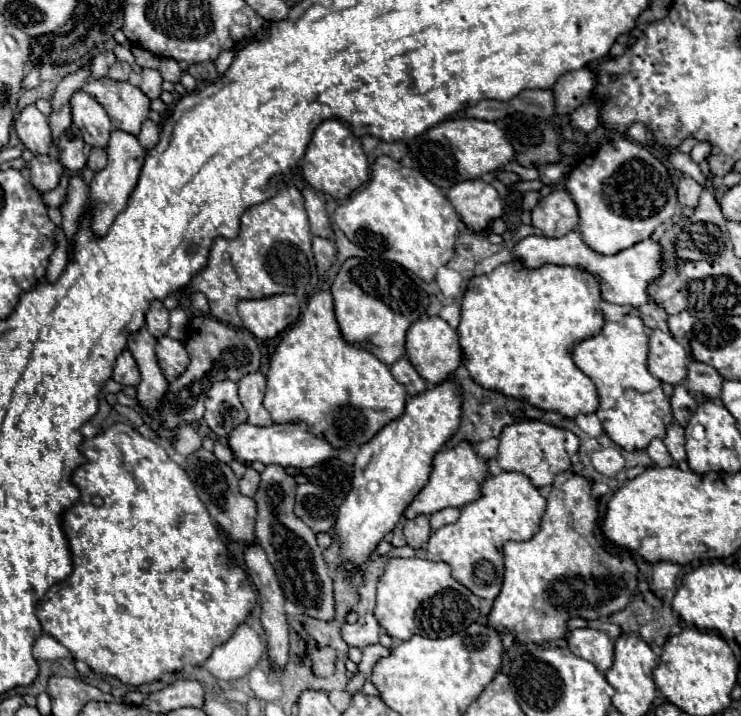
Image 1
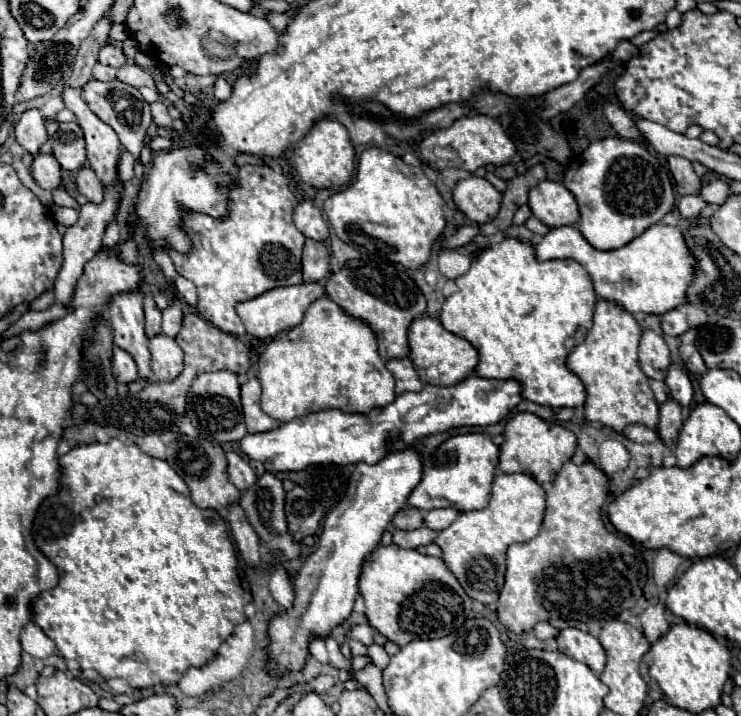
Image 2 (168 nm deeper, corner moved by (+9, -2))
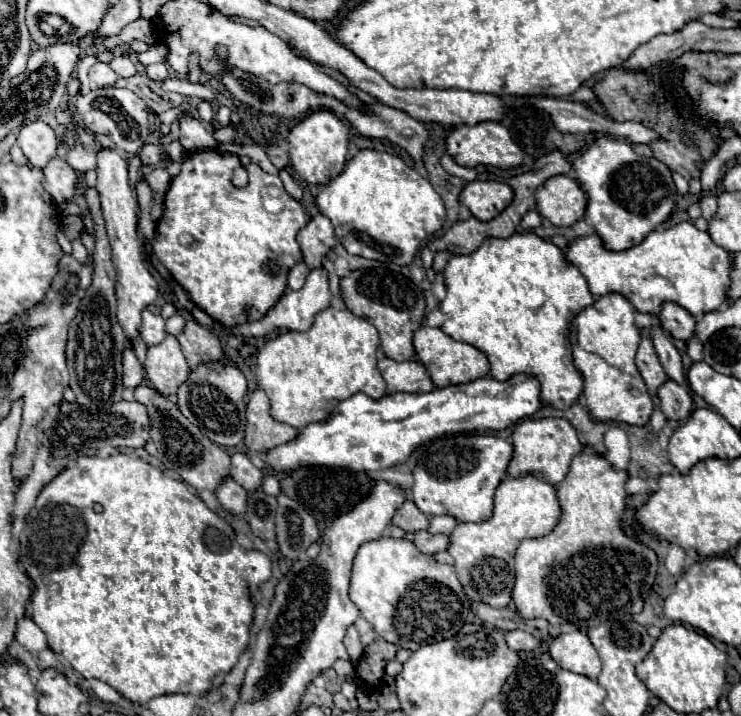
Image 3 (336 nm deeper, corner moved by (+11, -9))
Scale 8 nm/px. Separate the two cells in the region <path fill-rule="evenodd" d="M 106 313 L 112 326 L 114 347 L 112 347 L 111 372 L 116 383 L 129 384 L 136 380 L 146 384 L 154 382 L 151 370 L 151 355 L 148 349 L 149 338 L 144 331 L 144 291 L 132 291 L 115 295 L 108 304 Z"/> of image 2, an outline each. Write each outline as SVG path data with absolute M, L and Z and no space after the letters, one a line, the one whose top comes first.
M143 289L115 295L110 299L106 313L112 326L114 346L124 349L134 358L138 380L146 384L154 382L149 338L144 331Z
M116 346L112 347L111 372L117 384L129 384L138 380L138 369L134 358Z

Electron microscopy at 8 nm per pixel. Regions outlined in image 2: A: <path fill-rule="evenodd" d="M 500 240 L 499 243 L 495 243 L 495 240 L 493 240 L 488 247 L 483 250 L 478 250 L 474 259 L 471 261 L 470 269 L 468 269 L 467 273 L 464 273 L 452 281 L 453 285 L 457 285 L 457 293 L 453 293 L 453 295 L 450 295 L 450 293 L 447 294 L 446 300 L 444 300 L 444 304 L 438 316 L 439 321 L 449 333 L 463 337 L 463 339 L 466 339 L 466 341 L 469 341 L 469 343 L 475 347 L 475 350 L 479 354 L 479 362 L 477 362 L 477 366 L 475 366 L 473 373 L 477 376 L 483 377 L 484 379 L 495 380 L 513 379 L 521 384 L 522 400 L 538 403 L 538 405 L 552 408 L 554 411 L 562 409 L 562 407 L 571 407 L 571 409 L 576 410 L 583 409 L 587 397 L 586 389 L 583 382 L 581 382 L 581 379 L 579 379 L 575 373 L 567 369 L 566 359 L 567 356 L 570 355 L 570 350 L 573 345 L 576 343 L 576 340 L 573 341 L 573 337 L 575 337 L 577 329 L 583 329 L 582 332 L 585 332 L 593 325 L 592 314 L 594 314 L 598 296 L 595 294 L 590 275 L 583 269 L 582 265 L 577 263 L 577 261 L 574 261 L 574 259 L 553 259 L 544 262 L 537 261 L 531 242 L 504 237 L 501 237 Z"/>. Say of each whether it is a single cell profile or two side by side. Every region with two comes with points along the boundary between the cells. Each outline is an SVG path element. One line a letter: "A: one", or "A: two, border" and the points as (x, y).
A: one

